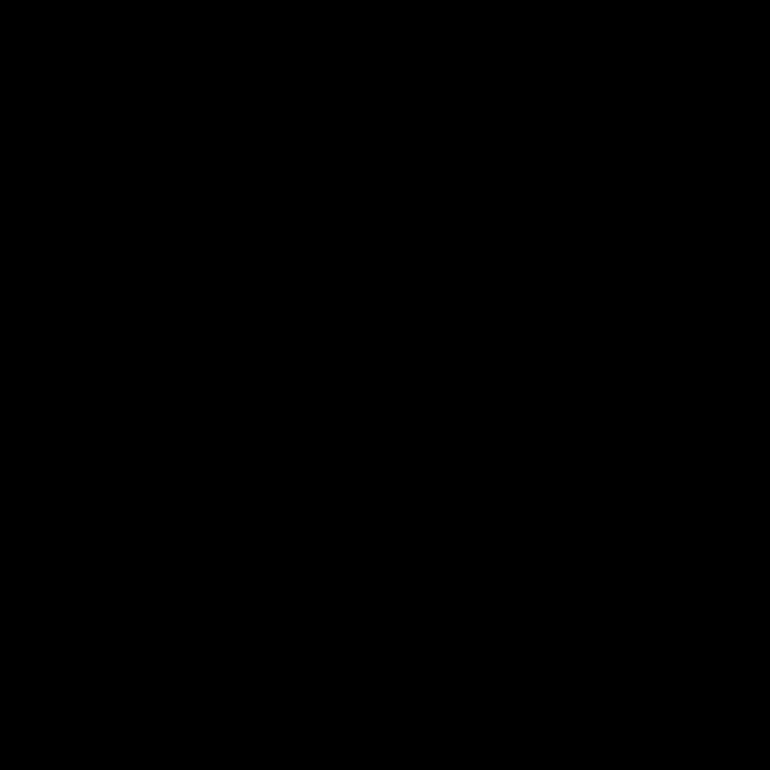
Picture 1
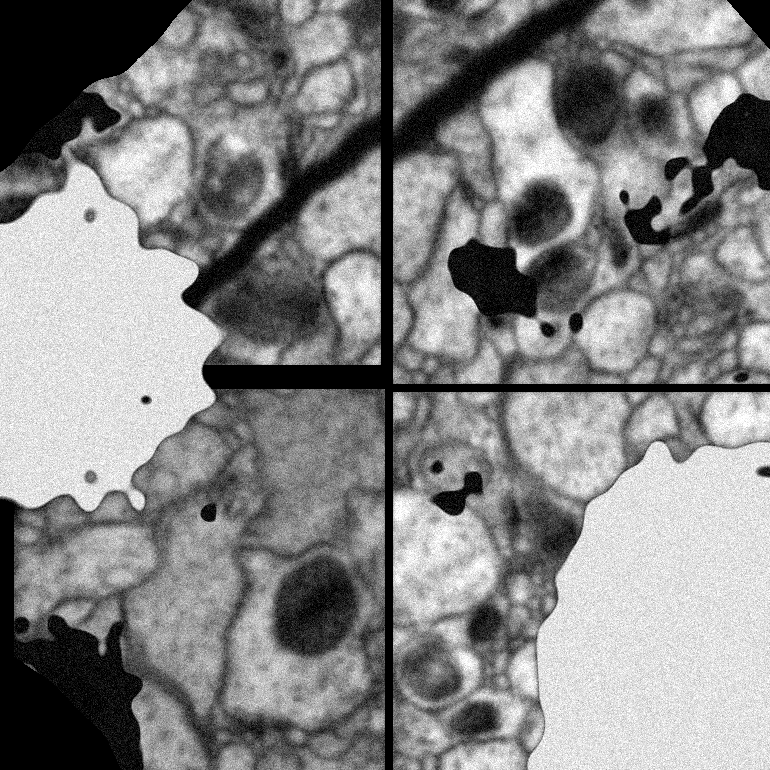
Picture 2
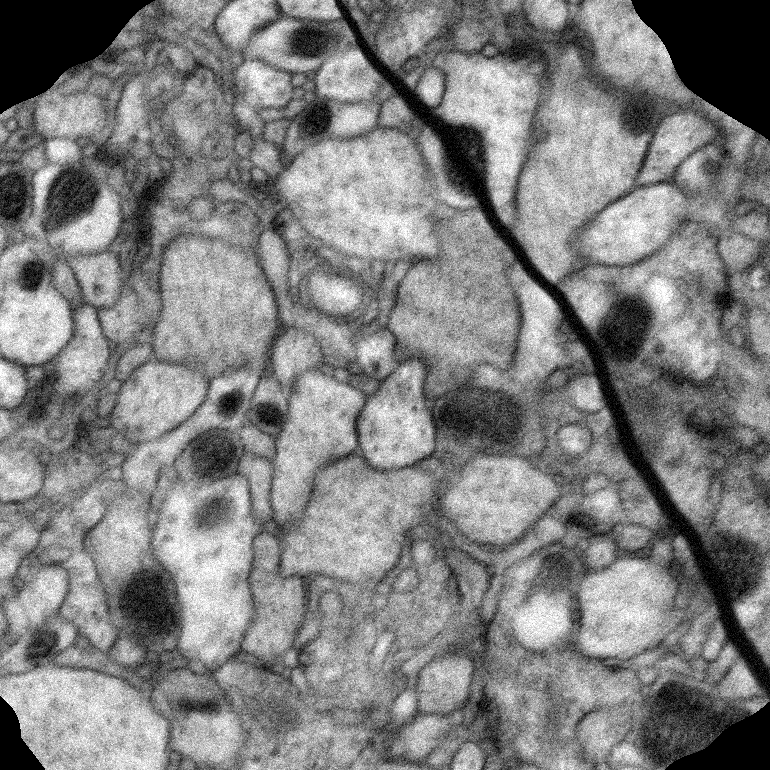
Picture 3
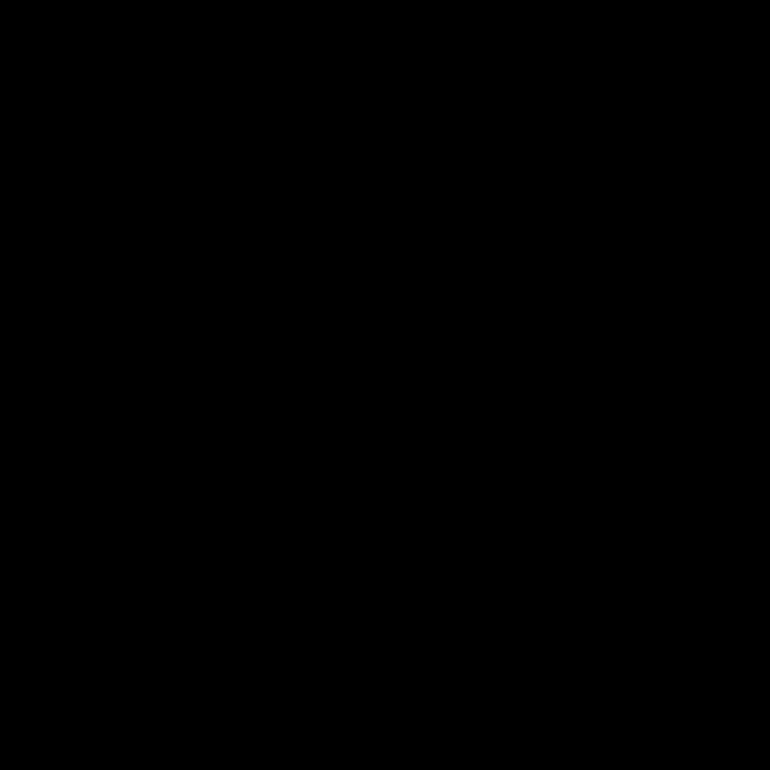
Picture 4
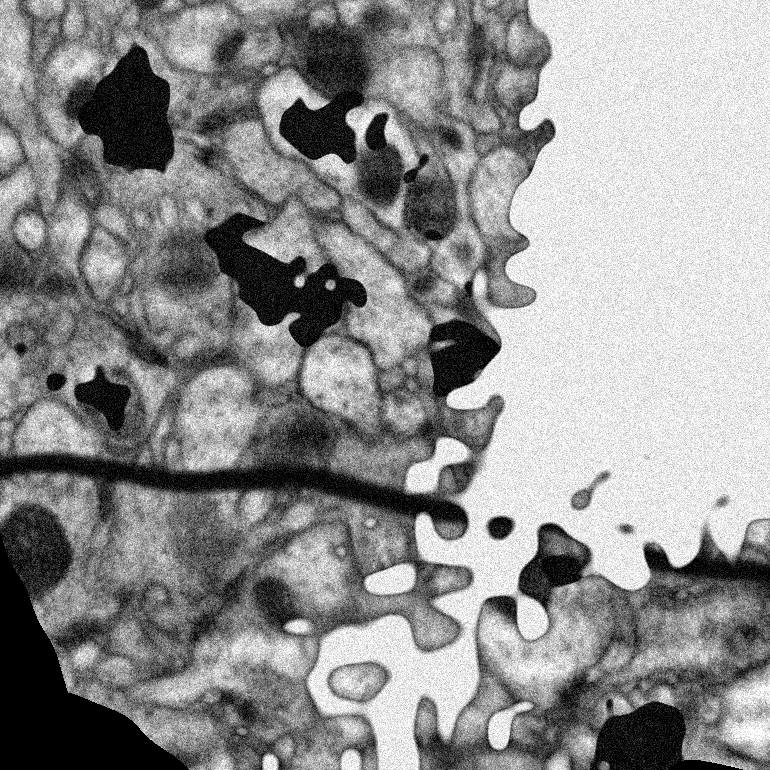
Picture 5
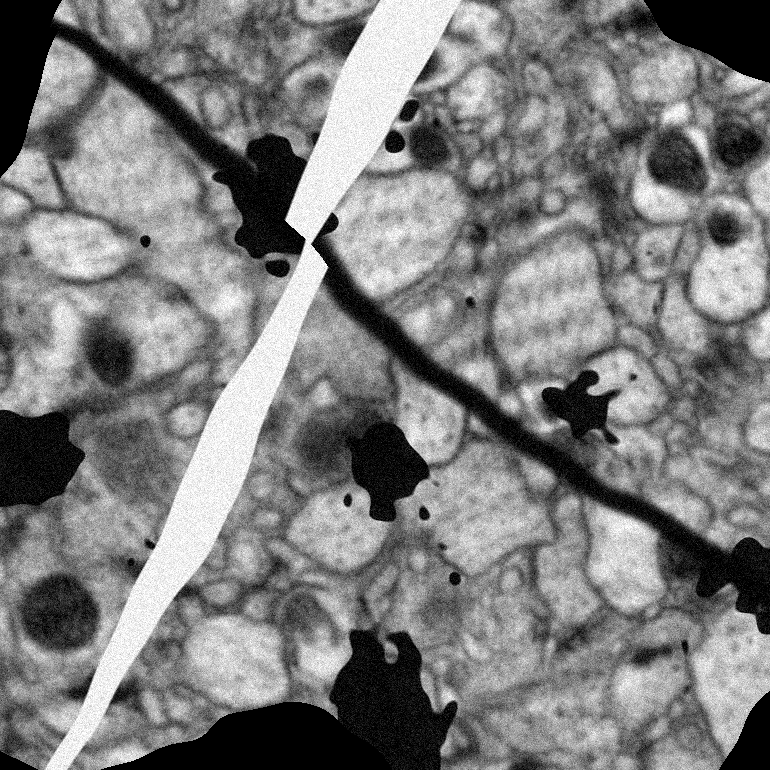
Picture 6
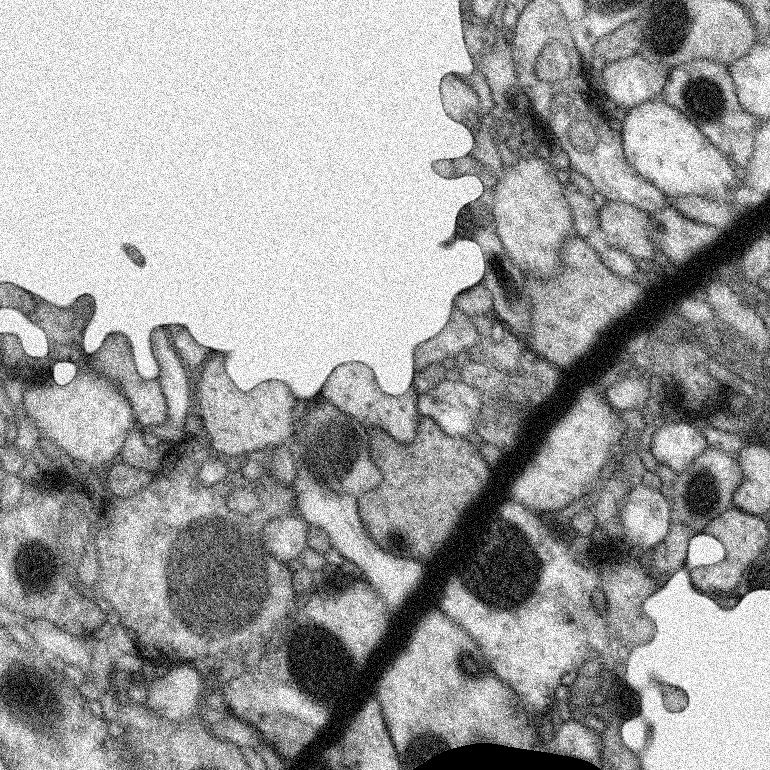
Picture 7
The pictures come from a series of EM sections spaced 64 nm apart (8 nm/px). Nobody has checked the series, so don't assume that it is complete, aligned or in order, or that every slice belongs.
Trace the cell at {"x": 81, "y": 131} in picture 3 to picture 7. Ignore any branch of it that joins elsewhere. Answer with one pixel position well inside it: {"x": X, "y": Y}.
{"x": 759, "y": 255}

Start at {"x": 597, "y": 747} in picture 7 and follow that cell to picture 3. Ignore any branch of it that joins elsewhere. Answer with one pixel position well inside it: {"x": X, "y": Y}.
{"x": 550, "y": 13}

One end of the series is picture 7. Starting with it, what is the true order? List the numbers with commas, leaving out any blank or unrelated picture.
7, 3, 6, 5, 2

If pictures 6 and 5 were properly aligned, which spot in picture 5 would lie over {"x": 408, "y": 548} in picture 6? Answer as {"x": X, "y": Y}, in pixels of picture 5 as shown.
{"x": 228, "y": 336}

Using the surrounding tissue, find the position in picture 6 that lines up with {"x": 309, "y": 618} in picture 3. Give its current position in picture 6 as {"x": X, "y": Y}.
{"x": 533, "y": 589}

